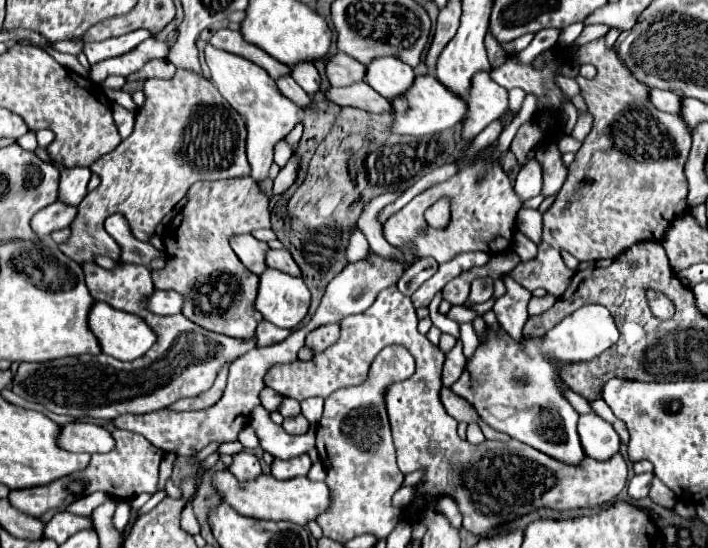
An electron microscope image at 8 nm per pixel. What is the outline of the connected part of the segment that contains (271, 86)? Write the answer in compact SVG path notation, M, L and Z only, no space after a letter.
M206 46L204 50L206 64L210 68L210 80L216 84L218 92L226 98L226 102L242 114L246 128L248 128L248 162L252 166L252 178L254 180L264 180L268 178L270 164L274 162L274 146L284 140L294 126L300 122L300 112L302 108L296 106L294 102L288 102L276 86L276 82L268 76L268 72L254 62L228 54L224 50L218 50L214 46Z

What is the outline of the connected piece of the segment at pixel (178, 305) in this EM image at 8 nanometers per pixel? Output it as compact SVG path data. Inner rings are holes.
M154 290L154 294L146 300L146 306L150 312L154 312L158 316L180 314L182 306L184 306L184 296L172 292L172 290Z

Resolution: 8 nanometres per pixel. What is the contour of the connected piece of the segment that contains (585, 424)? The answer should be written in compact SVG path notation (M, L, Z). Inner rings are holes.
M596 414L580 416L578 434L582 440L582 448L590 458L608 460L620 448L620 438L616 430L602 418L596 418Z

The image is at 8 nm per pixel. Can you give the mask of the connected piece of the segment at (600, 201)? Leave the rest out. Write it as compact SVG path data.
M604 38L580 46L576 60L586 60L598 70L596 78L584 80L580 84L586 108L594 116L594 126L576 152L574 162L568 166L568 182L562 186L550 210L544 212L542 238L548 238L548 242L552 242L552 246L556 246L560 252L568 250L580 262L596 262L602 258L614 260L618 254L638 242L660 242L674 220L674 214L680 214L688 208L688 180L684 176L684 164L690 154L692 134L680 116L660 112L652 106L652 102L648 102L650 88L642 86L642 82L630 74L614 50L606 50Z

